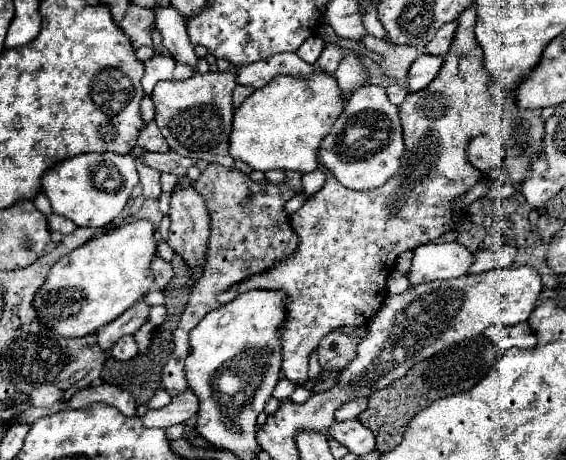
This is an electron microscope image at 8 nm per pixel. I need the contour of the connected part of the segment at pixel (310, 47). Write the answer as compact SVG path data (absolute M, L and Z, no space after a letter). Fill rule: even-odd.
M311 36L309 40L305 40L305 44L299 48L296 53L303 58L308 64L315 64L315 60L321 56L325 48L325 42L319 36Z

